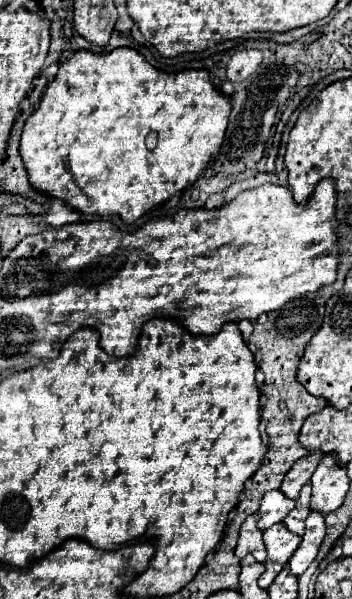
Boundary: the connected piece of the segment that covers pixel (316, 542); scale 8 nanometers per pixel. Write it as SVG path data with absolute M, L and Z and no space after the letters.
M310 512L306 518L306 534L302 536L302 544L298 546L298 550L292 554L288 562L288 568L294 576L300 576L312 564L324 536L326 536L324 516L320 512Z

